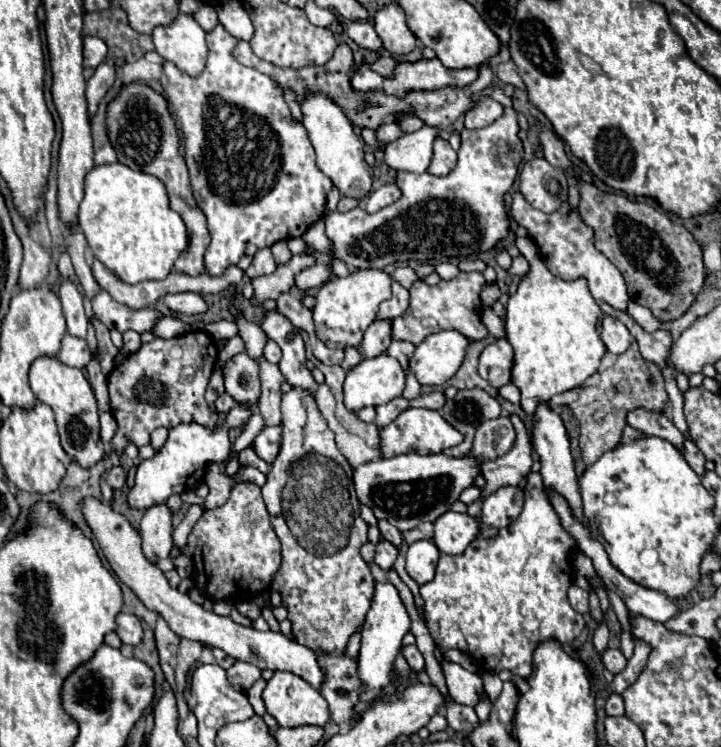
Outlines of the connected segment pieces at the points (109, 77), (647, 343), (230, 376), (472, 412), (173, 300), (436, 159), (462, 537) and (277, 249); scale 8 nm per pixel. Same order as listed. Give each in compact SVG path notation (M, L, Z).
M99 64L93 78L87 82L87 102L89 102L89 114L95 114L99 100L107 94L107 90L115 82L115 66L113 64Z
M599 302L599 306L601 306L601 310L605 314L611 312L613 318L619 318L623 324L627 324L627 328L633 334L633 338L635 338L635 342L639 346L639 352L641 352L641 356L645 360L649 360L649 362L663 368L663 356L667 356L667 352L669 352L669 348L673 344L673 336L671 336L669 328L659 328L655 332L647 332L635 320L631 320L631 316L627 316L625 312L615 310L613 306L609 306L605 302Z
M245 352L229 358L223 366L227 394L233 396L239 404L255 404L261 396L259 382L259 364L251 360Z
M471 388L471 390L459 390L459 394L453 400L447 400L447 404L439 412L447 422L451 422L465 436L463 444L449 448L443 454L453 456L453 458L463 458L471 450L473 436L481 418L489 418L489 416L497 418L501 414L501 404L497 398L489 396L485 390Z
M179 292L179 294L167 294L165 304L179 314L203 314L207 310L207 304L201 294L195 292Z
M437 136L433 142L433 158L427 172L435 176L445 176L455 168L455 164L457 164L457 152L449 146L447 140Z
M445 512L435 520L435 536L433 542L443 554L463 554L465 548L479 536L481 518L473 518L469 514Z
M279 240L279 242L275 242L273 246L271 246L271 252L273 252L273 258L275 258L275 262L277 264L287 264L289 260L291 260L291 252L289 252L289 248L287 248L287 242L285 240Z

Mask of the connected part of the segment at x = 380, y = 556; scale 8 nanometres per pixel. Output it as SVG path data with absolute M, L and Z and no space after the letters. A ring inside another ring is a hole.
M381 540L381 542L377 544L375 564L377 564L381 570L387 572L387 570L391 570L391 566L393 566L397 554L399 554L399 550L397 550L395 544L391 544L391 542L387 542L387 540Z

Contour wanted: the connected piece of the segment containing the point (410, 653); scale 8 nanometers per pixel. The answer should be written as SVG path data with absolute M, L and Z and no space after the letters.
M403 646L403 648L401 648L401 654L405 656L407 664L409 664L415 672L419 672L419 670L423 670L423 668L425 668L423 654L419 652L419 648L417 648L417 646Z

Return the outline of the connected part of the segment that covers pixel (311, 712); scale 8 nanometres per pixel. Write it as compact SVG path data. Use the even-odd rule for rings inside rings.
M275 672L273 678L267 682L267 688L263 690L263 702L267 712L277 720L279 726L295 728L303 724L313 726L325 726L329 722L329 710L325 698L319 694L319 690L311 688L303 678L291 674L291 672Z

